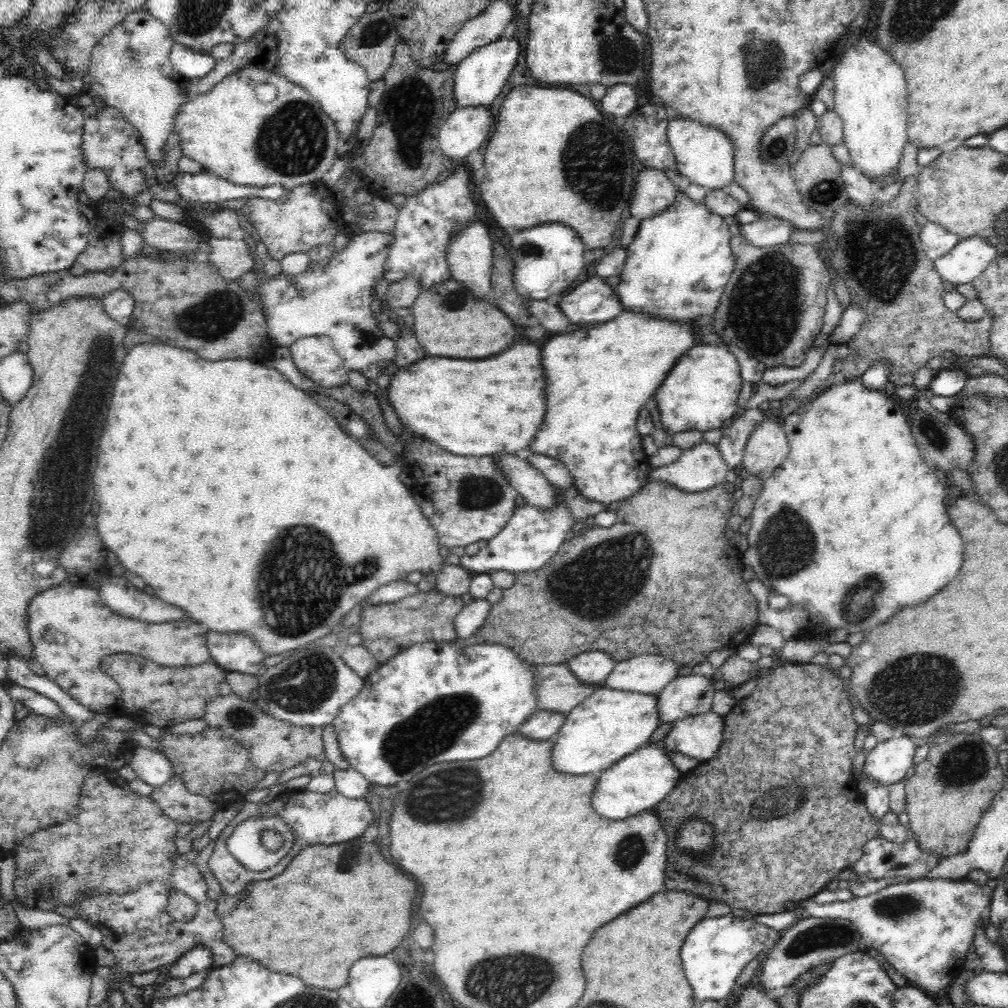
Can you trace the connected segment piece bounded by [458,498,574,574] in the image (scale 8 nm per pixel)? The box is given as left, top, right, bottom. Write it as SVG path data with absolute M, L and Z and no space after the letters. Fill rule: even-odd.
M558 498L553 509L539 509L528 504L516 507L510 520L494 538L488 541L487 546L481 548L474 556L460 557L458 565L478 574L492 571L519 574L538 570L556 554L565 541L566 534L570 532L572 524L574 521L564 506L564 498Z

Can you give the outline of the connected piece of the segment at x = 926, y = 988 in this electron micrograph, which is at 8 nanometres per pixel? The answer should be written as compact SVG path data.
M922 878L890 884L873 894L847 901L819 904L810 898L798 902L797 907L806 909L805 916L808 917L849 920L858 929L864 946L876 949L898 975L906 978L907 986L920 989L938 1004L949 996L949 986L955 974L964 969L966 955L973 950L978 923L988 919L990 903L990 891L965 878Z

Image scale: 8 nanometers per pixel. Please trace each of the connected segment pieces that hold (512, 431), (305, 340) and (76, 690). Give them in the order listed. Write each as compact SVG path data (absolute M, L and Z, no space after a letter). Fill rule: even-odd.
M516 342L510 348L506 348L506 352L492 356L492 358L484 359L456 359L456 358L438 358L438 356L427 356L422 360L415 361L407 369L402 369L394 374L394 380L388 387L388 400L392 402L392 408L396 410L395 414L401 420L401 423L414 430L418 436L424 436L429 441L442 447L444 451L458 456L498 456L498 455L522 455L520 450L530 446L530 440L534 440L536 432L538 432L538 424L542 424L542 416L546 416L546 396L542 392L544 388L544 380L542 380L542 358L540 358L540 348L534 342Z
M307 336L295 340L289 352L296 368L319 387L348 385L349 370L336 353L329 336Z
M64 580L61 583L49 587L45 591L38 592L34 596L33 600L30 600L29 606L26 607L26 628L29 629L30 643L33 644L33 657L42 665L45 675L51 678L62 690L68 692L72 699L76 700L78 704L90 709L92 712L107 713L107 717L118 716L122 703L122 692L118 685L110 678L110 676L104 674L98 664L101 663L103 656L108 656L114 653L132 653L135 655L142 655L144 658L150 659L152 662L163 667L181 667L181 666L200 666L205 662L212 661L211 654L207 645L206 632L207 629L203 625L199 625L195 621L170 621L162 624L148 623L139 620L127 619L126 617L118 615L114 611L110 610L102 600L98 591L94 588L84 586L72 586L68 581Z

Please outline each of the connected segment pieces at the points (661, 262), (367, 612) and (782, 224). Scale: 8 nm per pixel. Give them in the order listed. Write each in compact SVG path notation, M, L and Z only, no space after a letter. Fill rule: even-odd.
M678 190L674 202L657 216L640 221L633 242L626 246L627 259L620 274L620 285L615 288L622 310L686 322L700 340L718 335L713 331L713 317L719 300L734 271L731 233L724 217L712 215L705 204L694 202L685 192Z
M433 587L427 592L419 590L416 594L398 602L369 604L367 598L358 605L360 605L360 622L356 632L379 665L386 664L391 657L404 652L413 644L426 641L458 641L454 621L464 606L460 596L446 596Z
M762 215L752 224L742 225L741 235L754 247L772 247L787 244L794 232L799 230L784 220Z

